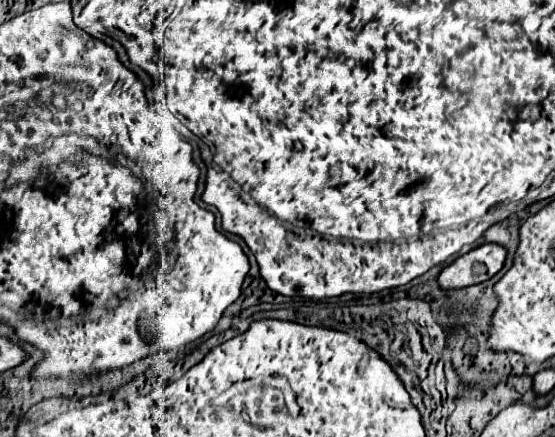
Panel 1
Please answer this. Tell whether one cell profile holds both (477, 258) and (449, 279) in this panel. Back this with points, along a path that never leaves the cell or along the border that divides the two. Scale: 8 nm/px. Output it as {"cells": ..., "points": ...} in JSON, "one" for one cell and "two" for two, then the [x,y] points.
{"cells":"one","points":[[448,278]]}

